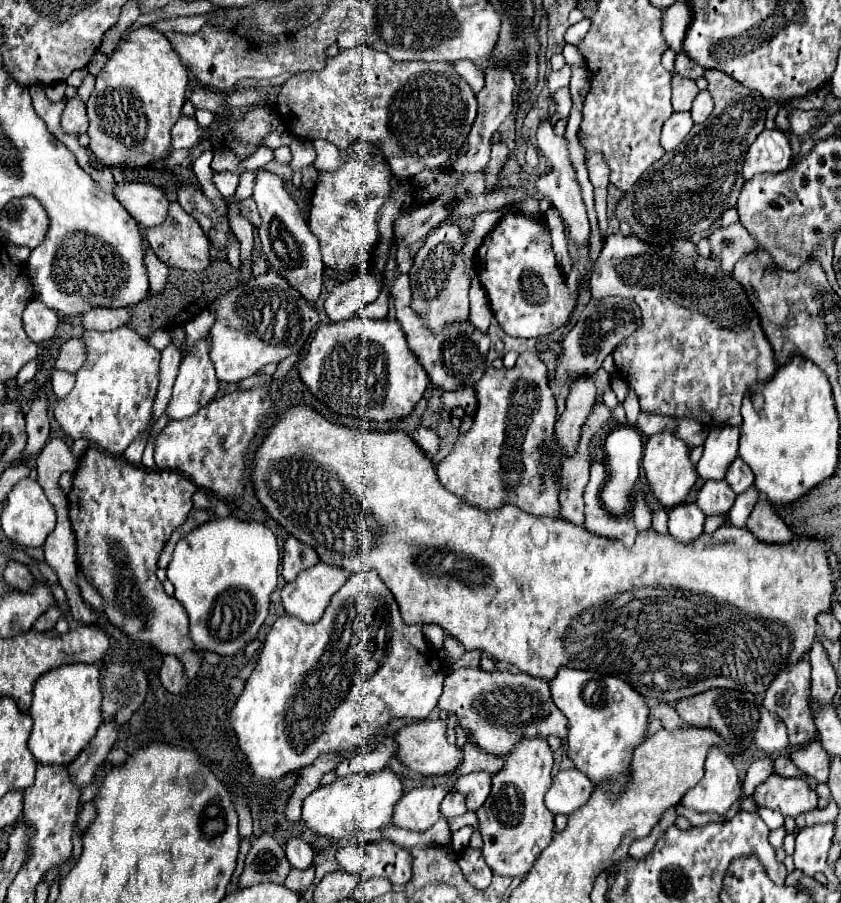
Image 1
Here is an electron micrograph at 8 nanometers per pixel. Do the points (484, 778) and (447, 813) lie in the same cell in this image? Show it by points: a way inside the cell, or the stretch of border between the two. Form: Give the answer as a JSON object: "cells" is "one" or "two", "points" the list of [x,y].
{"cells":"two","points":[[451,790],[453,790],[453,792],[461,793],[465,797],[467,812]]}

